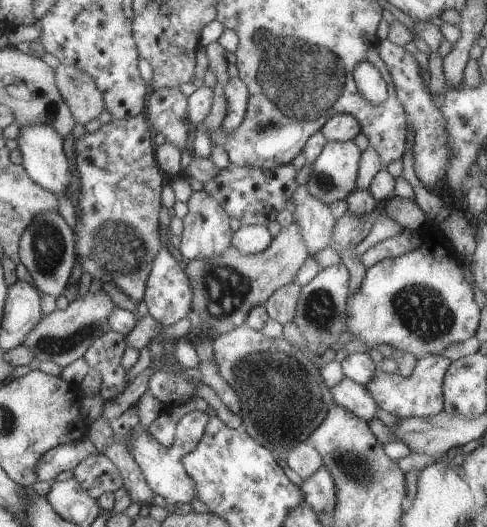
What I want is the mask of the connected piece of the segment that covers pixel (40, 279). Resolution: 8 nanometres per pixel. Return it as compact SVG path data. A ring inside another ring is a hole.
M42 212L32 218L24 228L19 240L19 258L28 274L32 277L34 287L42 294L49 294L56 299L63 294L70 270L74 267L74 233L58 212Z

